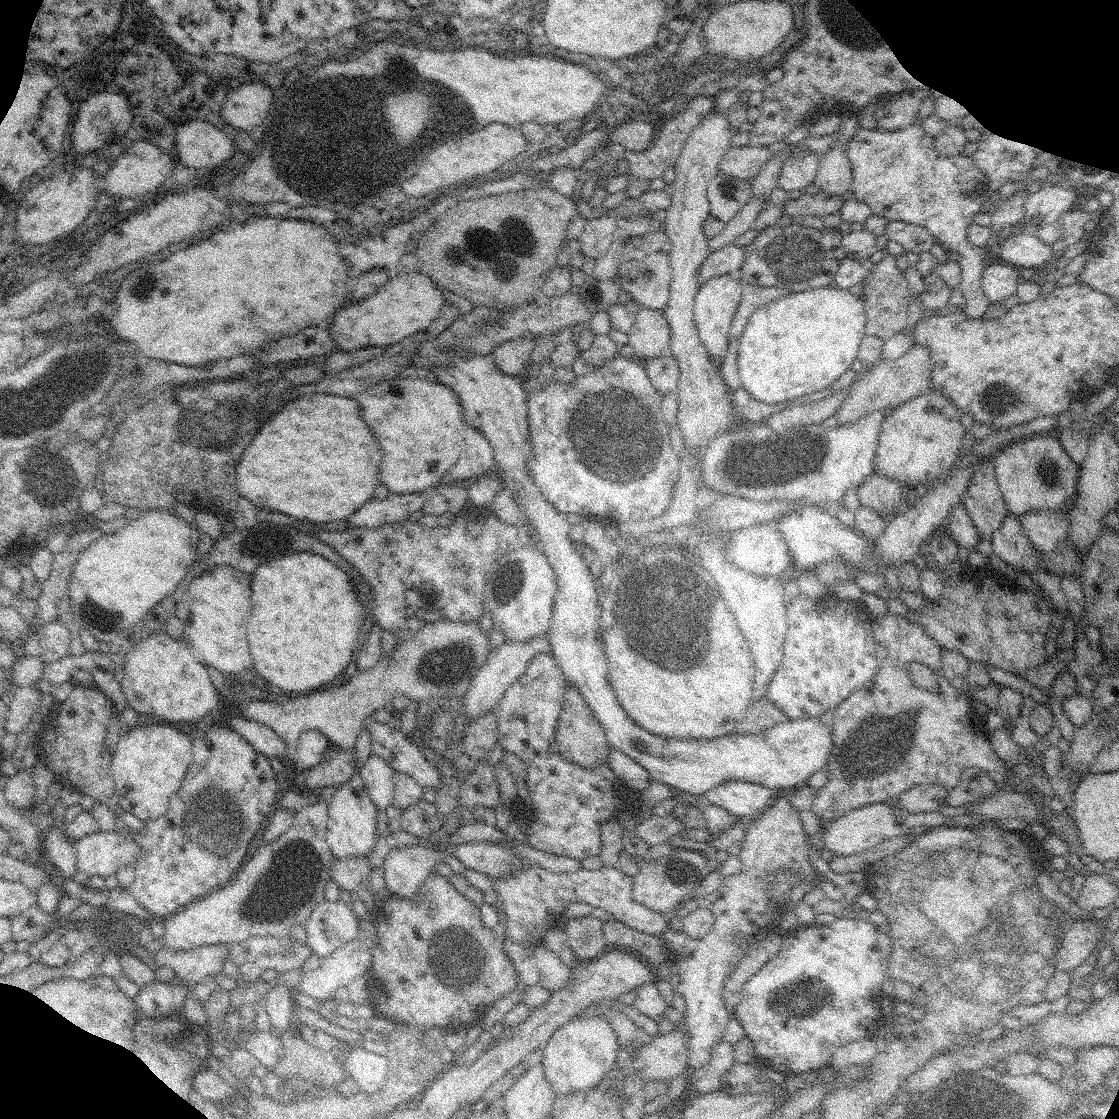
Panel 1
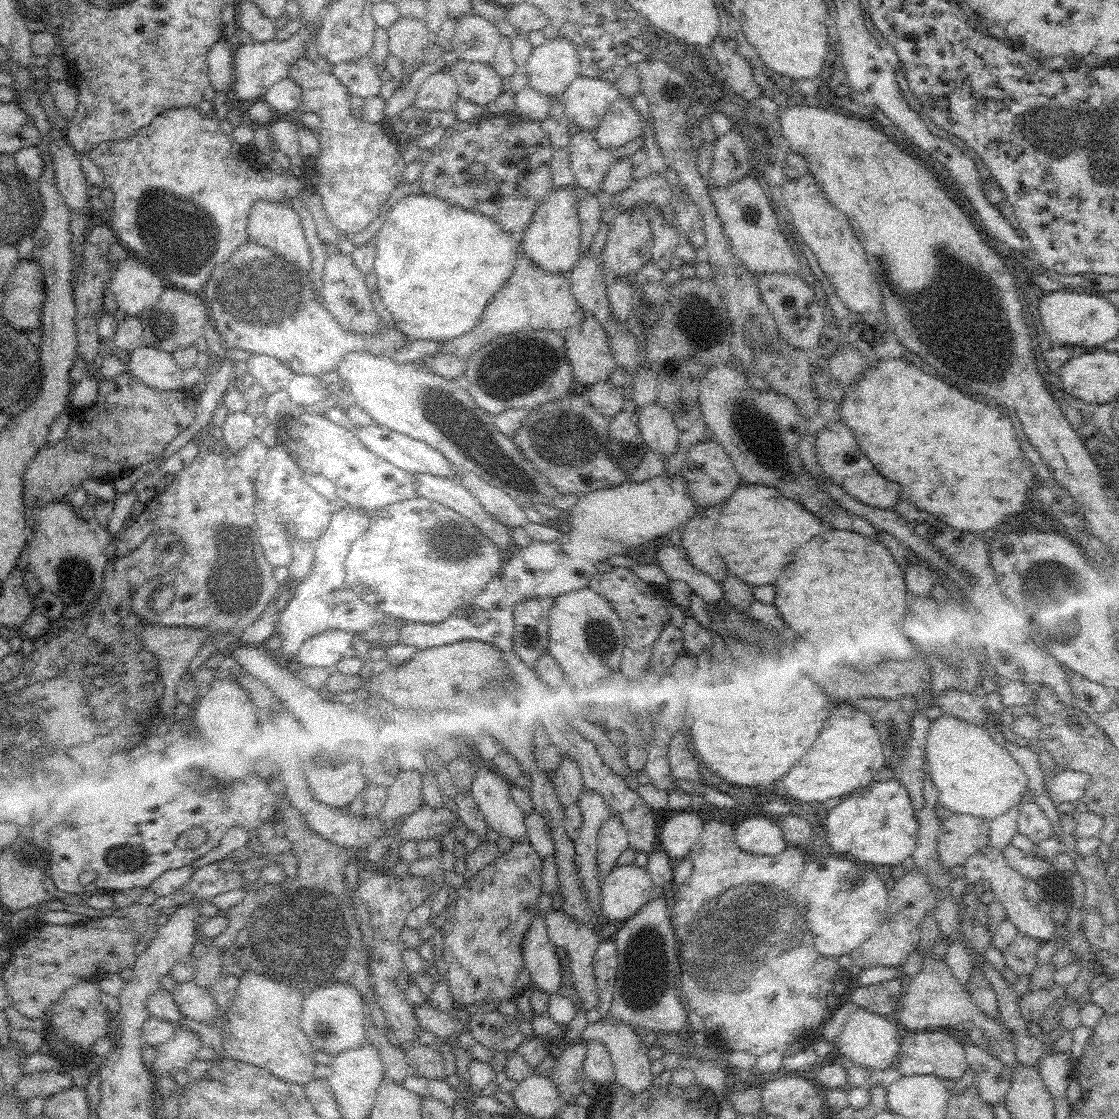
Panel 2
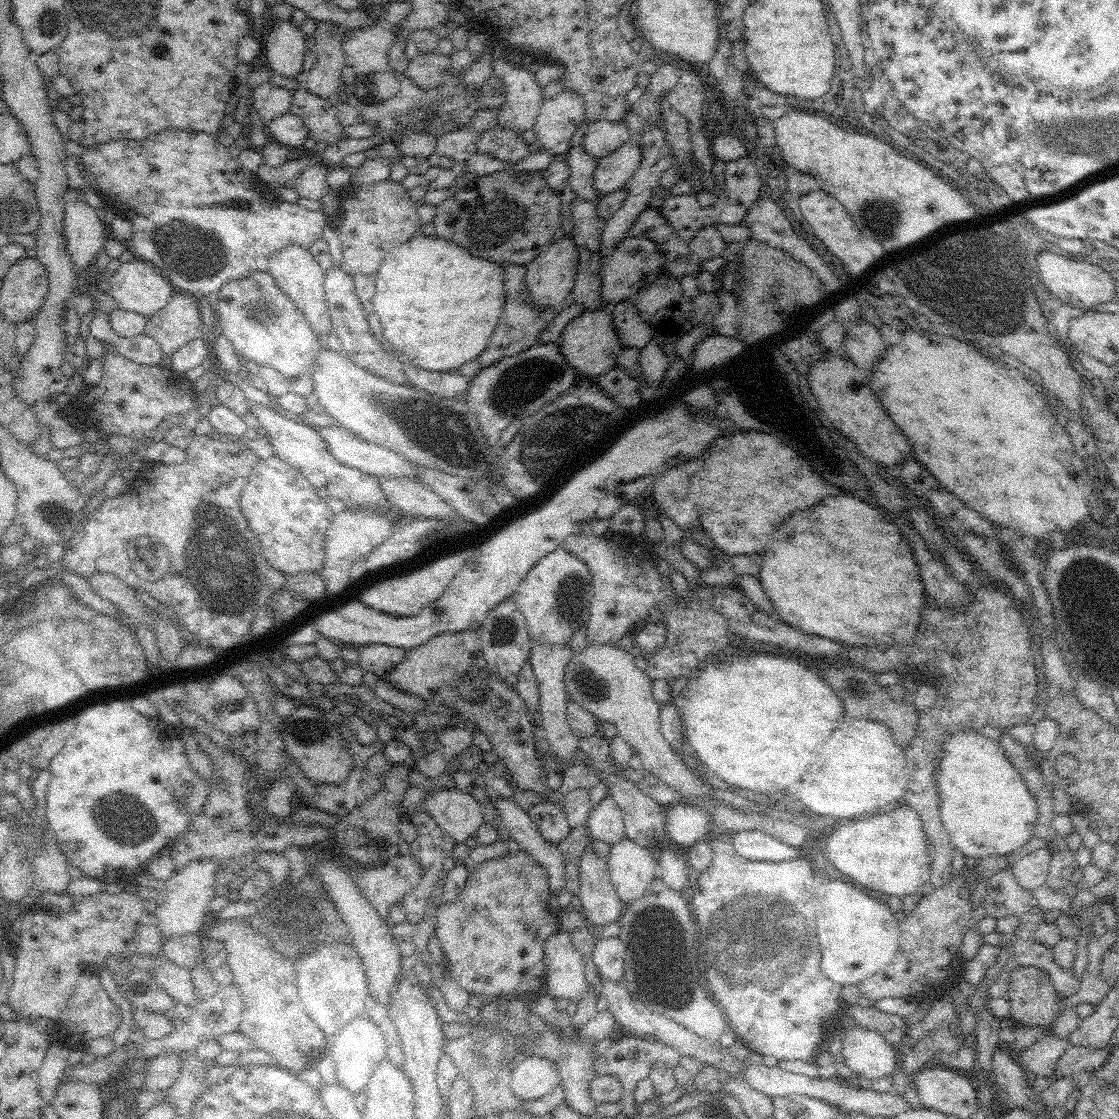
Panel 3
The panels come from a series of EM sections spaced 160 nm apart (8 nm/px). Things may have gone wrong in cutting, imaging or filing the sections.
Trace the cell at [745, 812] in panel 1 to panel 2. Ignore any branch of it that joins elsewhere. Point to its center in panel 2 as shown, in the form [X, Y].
[323, 650]

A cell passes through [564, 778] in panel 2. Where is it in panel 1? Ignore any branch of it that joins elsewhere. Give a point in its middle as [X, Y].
[506, 665]

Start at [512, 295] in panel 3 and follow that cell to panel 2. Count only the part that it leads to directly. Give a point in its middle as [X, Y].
[526, 301]

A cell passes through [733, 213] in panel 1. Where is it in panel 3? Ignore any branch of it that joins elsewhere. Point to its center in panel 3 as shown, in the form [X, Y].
[611, 173]

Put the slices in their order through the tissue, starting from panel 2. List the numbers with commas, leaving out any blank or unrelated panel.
2, 3, 1

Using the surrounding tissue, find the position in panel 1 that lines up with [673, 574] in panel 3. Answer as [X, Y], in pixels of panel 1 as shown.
[428, 530]

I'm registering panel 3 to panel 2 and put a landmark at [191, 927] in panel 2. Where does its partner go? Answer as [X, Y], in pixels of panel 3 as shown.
[192, 911]

